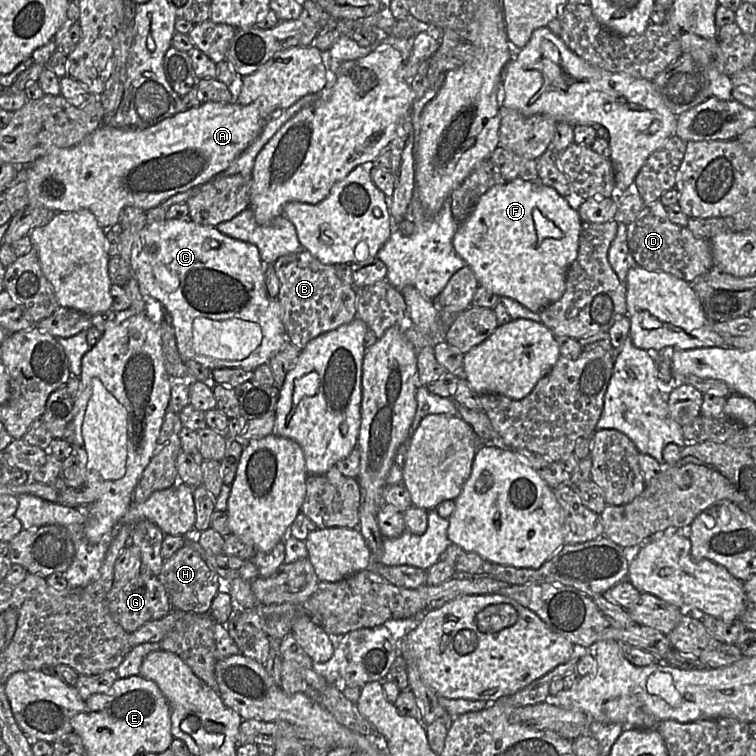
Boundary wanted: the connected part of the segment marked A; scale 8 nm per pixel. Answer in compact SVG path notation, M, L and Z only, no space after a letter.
M237 101L205 102L146 129L102 125L80 143L54 150L28 166L28 202L56 213L87 209L104 228L116 225L126 207L148 211L175 194L203 185L229 168L260 134L265 120L259 107Z

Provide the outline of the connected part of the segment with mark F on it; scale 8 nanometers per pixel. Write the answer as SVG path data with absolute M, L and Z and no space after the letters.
M517 179L496 185L480 197L472 213L459 225L453 238L453 247L470 266L479 285L539 313L558 301L565 292L567 272L578 255L582 224L571 199L568 201L555 189L538 180Z

